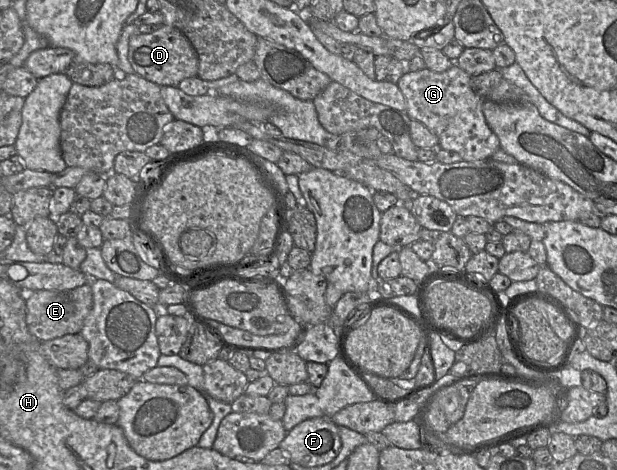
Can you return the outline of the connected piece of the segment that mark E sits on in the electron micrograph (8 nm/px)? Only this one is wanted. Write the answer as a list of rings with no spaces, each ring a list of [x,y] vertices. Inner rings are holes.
[[[90,283],[64,291],[25,291],[27,316],[30,333],[40,342],[46,342],[68,334],[78,334],[93,307],[93,292]]]

